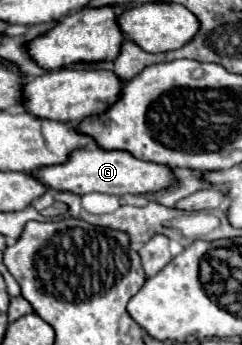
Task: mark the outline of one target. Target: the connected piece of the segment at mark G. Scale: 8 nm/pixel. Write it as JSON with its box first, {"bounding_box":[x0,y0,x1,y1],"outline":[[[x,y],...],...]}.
{"bounding_box":[30,145,174,195],"outline":[[[86,145],[82,149],[74,149],[68,155],[68,161],[60,165],[48,165],[40,167],[36,171],[30,171],[34,179],[38,179],[42,185],[54,191],[68,191],[76,195],[84,193],[110,193],[110,195],[136,195],[136,193],[154,193],[160,189],[166,189],[174,185],[174,175],[166,165],[156,165],[140,159],[132,159],[126,151],[100,151],[96,145]]]}

